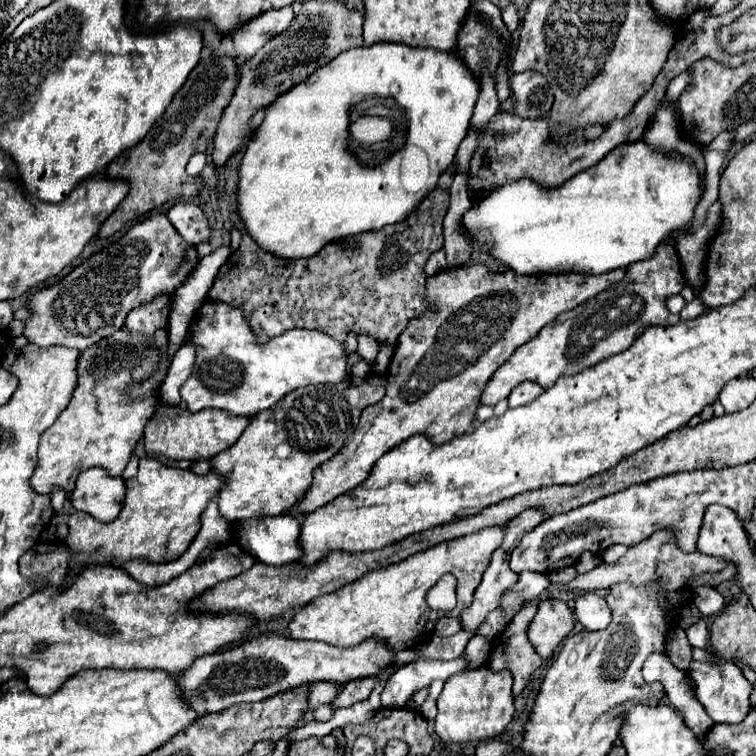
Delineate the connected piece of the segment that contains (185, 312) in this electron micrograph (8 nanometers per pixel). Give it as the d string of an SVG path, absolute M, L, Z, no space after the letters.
M221 246L209 256L197 262L197 268L191 270L191 276L177 288L171 298L171 314L169 314L169 342L171 342L171 356L183 346L183 338L189 334L189 326L197 316L199 308L207 300L207 292L215 282L219 268L225 264L229 256L229 248Z

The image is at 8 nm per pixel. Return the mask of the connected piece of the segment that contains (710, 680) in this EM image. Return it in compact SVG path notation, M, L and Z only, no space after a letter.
M691 662L689 676L691 676L693 684L695 684L695 696L697 696L697 700L703 704L703 708L713 718L713 722L737 724L737 722L741 722L749 714L749 710L751 710L749 694L753 690L753 686L743 676L741 668L735 666L733 662L721 662L721 664Z

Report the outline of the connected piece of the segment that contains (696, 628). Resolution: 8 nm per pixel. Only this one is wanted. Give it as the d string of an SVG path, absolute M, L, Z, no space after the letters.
M700 619L699 622L691 624L691 626L687 628L687 638L691 640L691 644L693 644L695 648L705 649L709 642L709 630L705 621Z

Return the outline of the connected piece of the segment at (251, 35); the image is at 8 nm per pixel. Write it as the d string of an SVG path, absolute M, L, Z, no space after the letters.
M281 8L275 12L263 12L263 16L259 16L259 20L253 20L251 24L247 24L247 28L243 28L243 32L235 32L233 42L235 42L235 58L239 62L245 62L249 58L255 56L255 52L259 48L263 48L263 44L267 44L267 40L271 40L275 34L281 34L283 30L287 30L293 22L293 8Z

